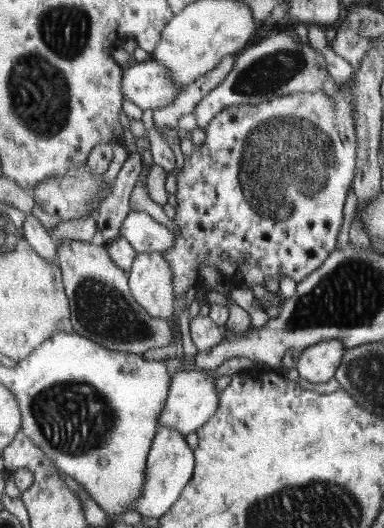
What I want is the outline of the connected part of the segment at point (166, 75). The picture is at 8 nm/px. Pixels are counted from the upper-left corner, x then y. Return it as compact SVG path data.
M152 59L126 68L123 84L126 99L143 110L164 108L174 103L182 91L182 85L176 85L170 75L170 69Z

